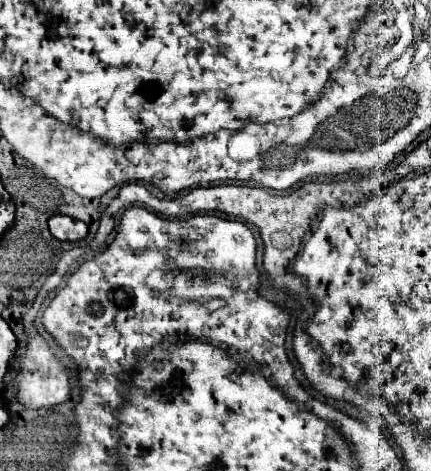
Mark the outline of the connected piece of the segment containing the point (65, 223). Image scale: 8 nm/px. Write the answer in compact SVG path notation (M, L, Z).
M54 215L54 217L50 217L48 219L48 229L60 241L80 241L88 233L86 223L82 223L78 219L72 219L68 215Z

